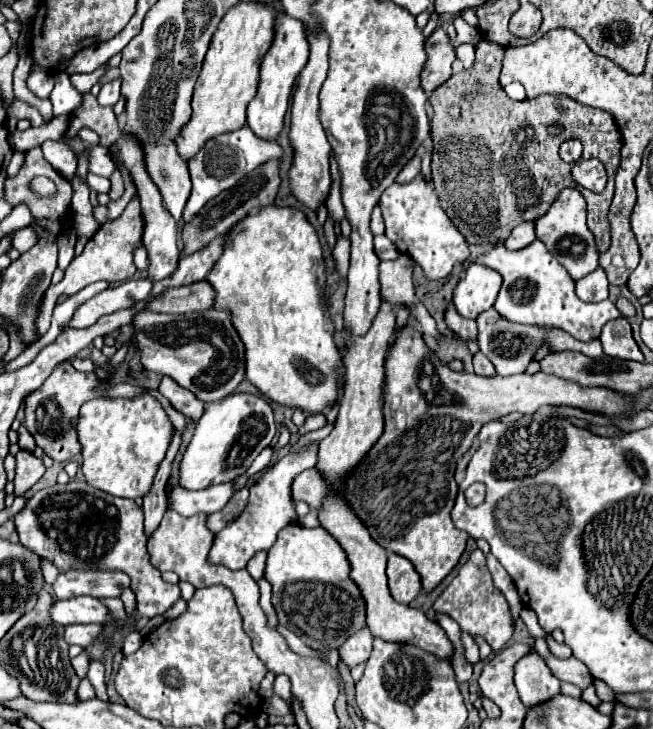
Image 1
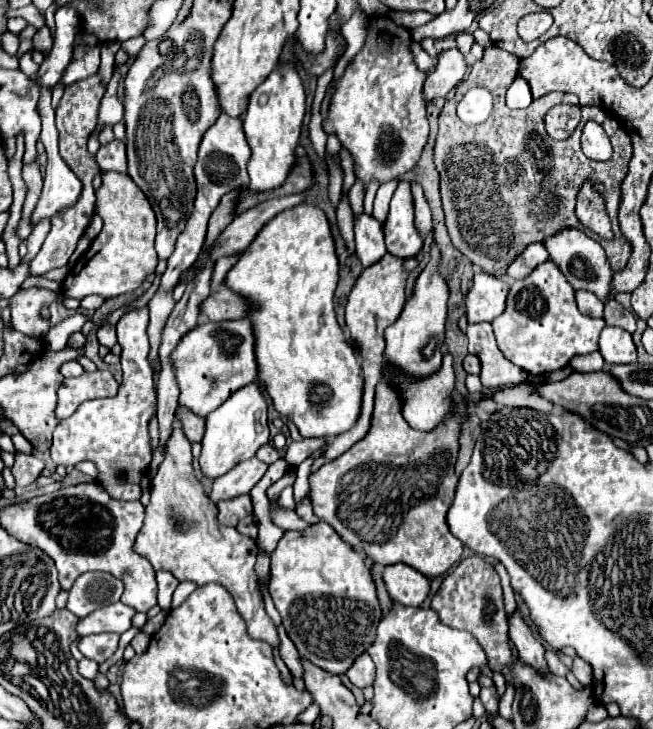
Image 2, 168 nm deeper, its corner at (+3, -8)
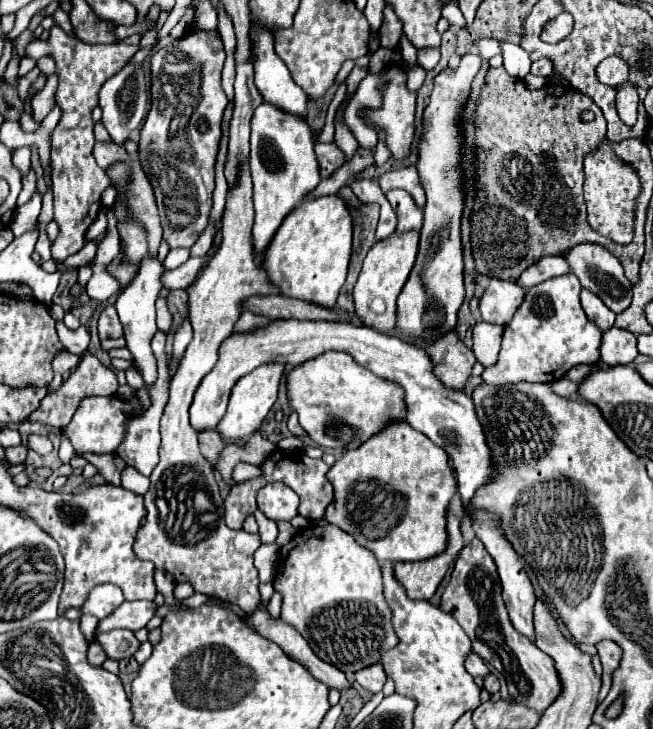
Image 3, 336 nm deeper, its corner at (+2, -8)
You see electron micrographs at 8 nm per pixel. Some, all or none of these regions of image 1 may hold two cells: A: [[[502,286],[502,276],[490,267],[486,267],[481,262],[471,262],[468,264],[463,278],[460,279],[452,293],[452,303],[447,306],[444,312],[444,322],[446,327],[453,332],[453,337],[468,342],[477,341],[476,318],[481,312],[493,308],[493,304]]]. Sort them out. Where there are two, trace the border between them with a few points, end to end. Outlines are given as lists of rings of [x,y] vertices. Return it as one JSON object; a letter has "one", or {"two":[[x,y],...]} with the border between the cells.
{"A":{"two":[[452,303],[453,307],[463,317],[475,319]]}}

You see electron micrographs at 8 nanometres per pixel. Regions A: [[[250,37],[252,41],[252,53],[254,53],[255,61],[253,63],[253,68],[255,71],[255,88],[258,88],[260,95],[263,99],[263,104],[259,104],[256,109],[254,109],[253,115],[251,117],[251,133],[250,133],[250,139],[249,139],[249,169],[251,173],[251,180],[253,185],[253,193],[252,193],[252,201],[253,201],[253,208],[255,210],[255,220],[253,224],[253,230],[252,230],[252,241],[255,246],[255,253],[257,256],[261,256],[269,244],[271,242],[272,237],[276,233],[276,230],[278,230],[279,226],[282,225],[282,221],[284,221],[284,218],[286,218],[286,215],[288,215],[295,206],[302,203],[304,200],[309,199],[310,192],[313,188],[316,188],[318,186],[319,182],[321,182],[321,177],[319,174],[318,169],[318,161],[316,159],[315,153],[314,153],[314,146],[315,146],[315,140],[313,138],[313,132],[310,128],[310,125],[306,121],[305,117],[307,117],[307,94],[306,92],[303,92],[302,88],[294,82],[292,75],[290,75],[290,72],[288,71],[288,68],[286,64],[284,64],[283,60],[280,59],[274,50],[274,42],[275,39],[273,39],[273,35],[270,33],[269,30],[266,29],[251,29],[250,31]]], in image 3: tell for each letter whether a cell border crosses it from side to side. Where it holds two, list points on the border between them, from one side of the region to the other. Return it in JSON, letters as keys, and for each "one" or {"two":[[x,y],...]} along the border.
{"A":{"two":[[263,101],[274,103],[285,111],[298,113],[304,117]]}}

